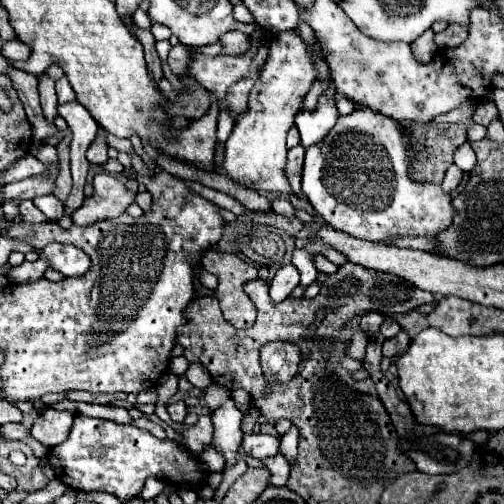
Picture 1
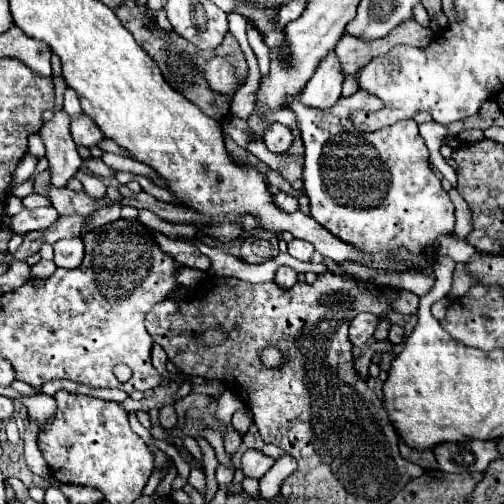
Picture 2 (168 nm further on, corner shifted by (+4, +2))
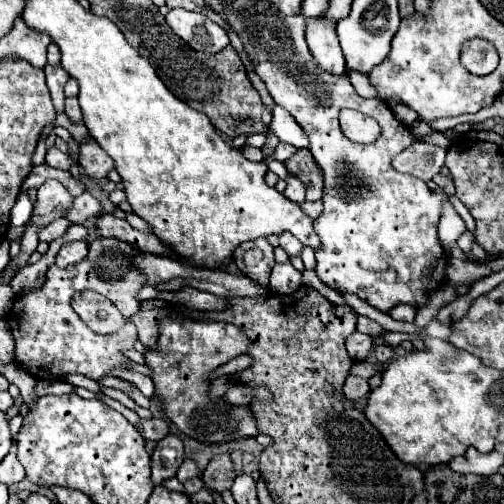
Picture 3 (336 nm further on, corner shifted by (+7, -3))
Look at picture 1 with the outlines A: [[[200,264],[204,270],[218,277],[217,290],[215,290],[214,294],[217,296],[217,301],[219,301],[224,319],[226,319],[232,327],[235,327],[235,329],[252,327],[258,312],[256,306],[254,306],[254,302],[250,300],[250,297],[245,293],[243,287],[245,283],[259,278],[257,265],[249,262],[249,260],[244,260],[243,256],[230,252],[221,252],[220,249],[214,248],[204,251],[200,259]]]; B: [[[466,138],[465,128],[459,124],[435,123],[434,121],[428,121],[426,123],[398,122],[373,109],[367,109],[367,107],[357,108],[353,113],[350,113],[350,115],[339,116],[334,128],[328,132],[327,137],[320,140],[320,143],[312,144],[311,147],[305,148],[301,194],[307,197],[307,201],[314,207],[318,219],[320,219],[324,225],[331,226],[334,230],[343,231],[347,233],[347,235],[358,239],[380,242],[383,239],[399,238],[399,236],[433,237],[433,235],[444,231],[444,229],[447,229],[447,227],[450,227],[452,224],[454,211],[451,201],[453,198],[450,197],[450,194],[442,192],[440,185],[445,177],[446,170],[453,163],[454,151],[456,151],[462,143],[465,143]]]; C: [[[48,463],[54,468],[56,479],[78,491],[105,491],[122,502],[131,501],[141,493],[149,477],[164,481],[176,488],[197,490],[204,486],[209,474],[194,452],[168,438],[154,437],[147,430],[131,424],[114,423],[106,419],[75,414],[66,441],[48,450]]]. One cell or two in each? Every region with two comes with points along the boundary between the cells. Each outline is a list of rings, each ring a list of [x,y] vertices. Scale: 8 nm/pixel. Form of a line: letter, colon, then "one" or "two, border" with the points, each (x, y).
A: one
B: two, border (399, 122), (398, 125), (410, 148), (408, 176), (413, 181), (430, 182), (439, 186)
C: one

